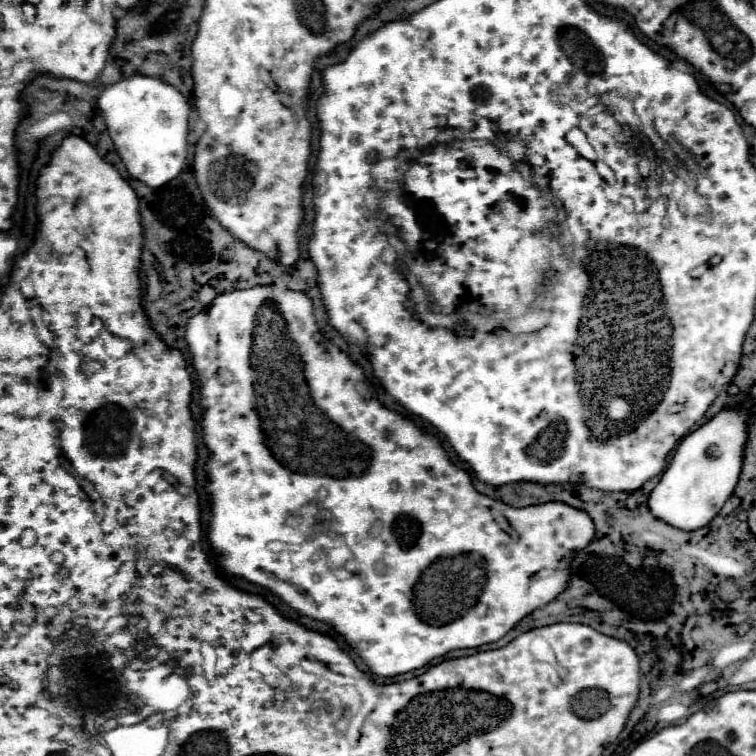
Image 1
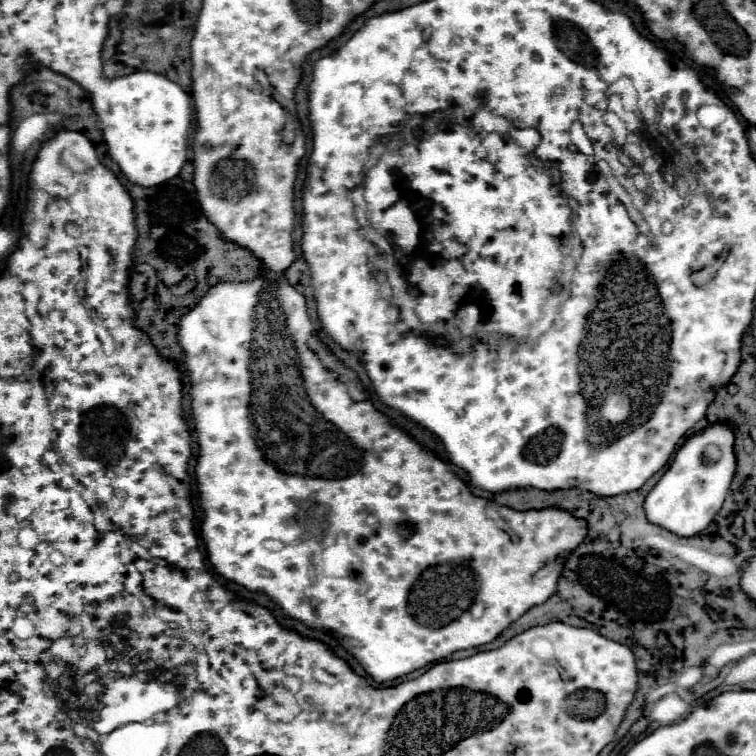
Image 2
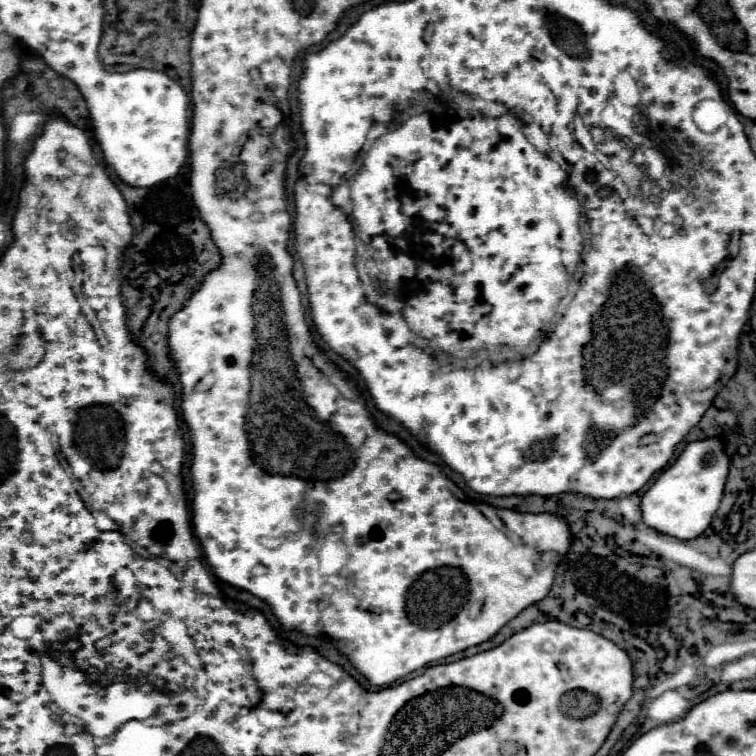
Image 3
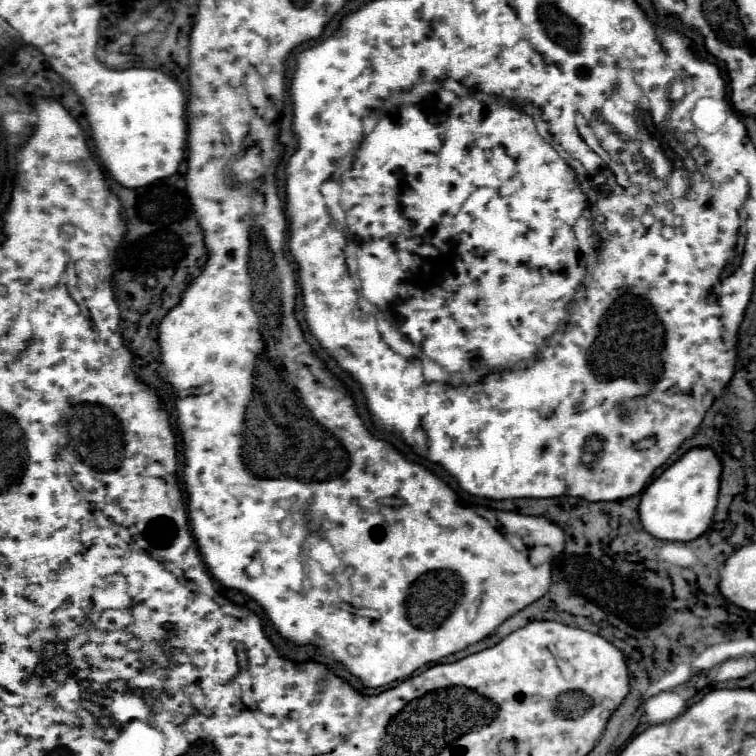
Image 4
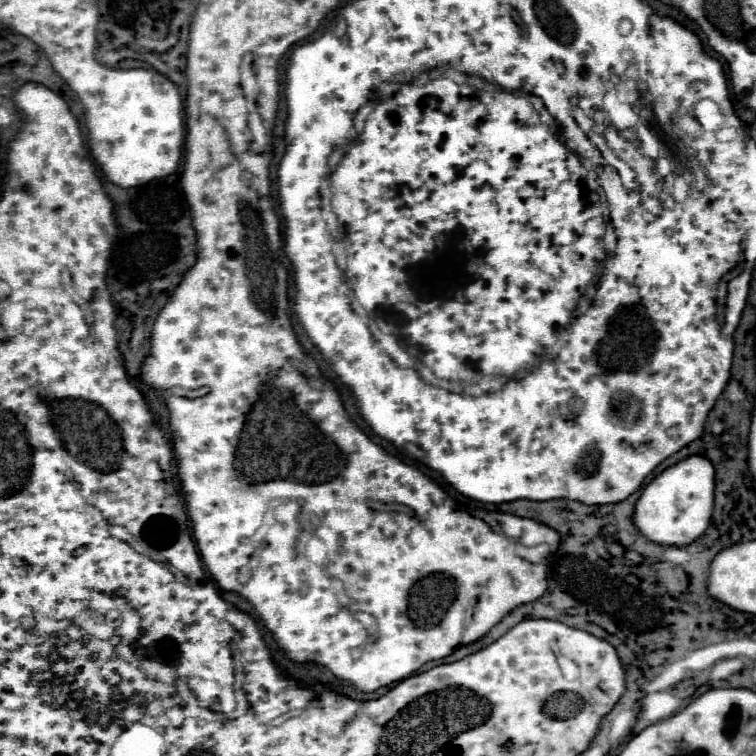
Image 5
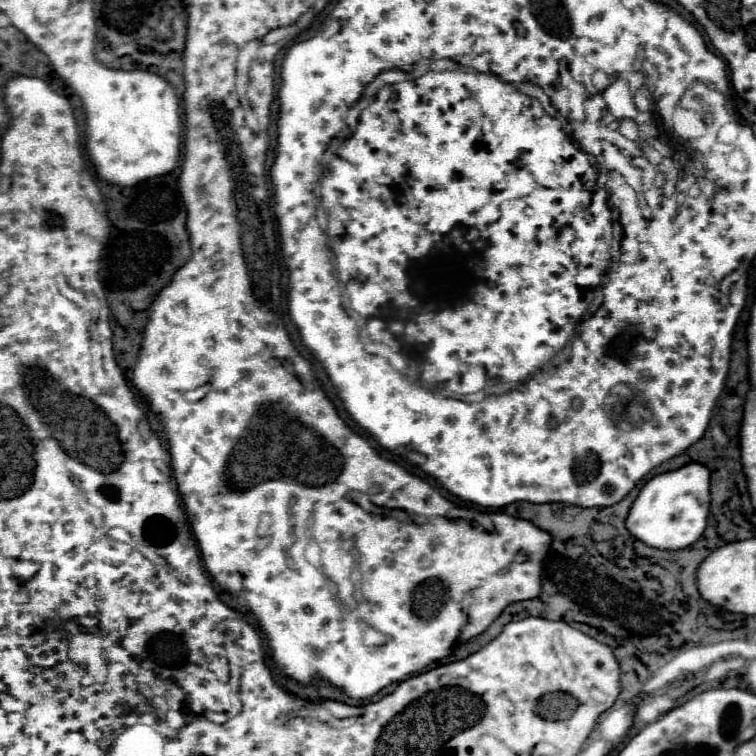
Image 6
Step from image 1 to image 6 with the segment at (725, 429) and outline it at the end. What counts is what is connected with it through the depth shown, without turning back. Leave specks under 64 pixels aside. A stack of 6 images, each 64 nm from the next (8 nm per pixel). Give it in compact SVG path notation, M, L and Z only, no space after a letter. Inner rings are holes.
M686 464L680 470L664 472L648 480L626 518L626 530L640 542L658 550L682 550L694 544L708 522L710 472L702 464Z

